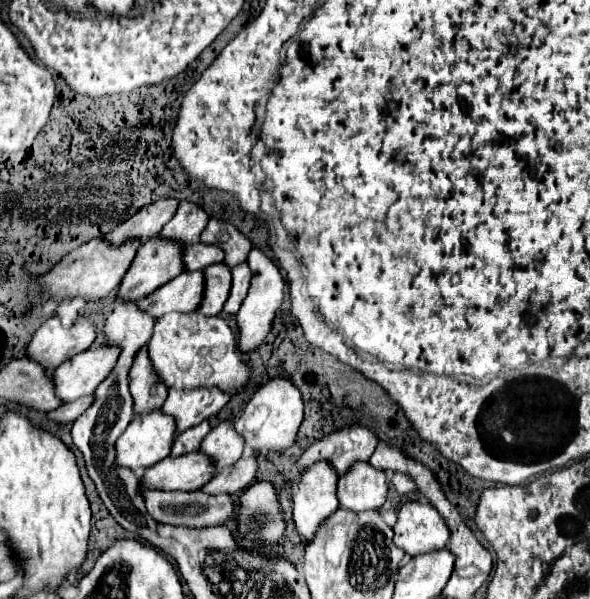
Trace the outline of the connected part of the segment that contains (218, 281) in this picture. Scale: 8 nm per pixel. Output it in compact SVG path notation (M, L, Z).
M215 264L211 268L205 268L203 274L205 274L205 290L199 310L205 316L215 316L221 312L227 300L227 292L231 288L231 272L227 272L223 264Z

